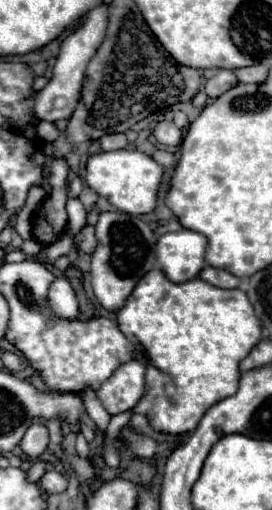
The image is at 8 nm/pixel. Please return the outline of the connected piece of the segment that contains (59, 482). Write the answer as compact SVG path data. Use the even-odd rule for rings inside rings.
M45 472L45 476L41 478L41 488L47 492L47 494L59 494L59 492L65 492L67 490L67 476L61 474L61 472Z

